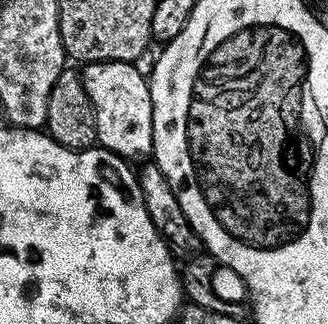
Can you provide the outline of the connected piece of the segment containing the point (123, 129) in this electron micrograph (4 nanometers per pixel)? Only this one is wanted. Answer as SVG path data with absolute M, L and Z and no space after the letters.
M126 60L84 64L80 80L96 112L96 138L99 147L125 158L148 156L152 150L152 99L149 77Z

